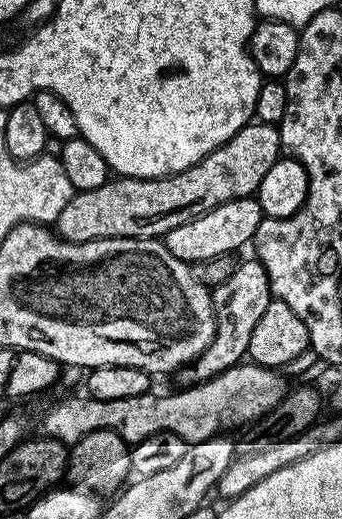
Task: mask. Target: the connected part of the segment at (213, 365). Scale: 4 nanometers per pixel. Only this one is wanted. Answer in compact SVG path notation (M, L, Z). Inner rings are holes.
M255 257L241 258L236 264L234 273L230 273L227 281L222 281L222 285L211 288L210 294L212 308L216 311L216 335L207 349L200 354L199 359L175 372L174 379L177 379L180 382L177 384L184 389L193 387L195 383L204 383L207 379L213 379L214 376L221 375L226 369L241 362L248 354L254 327L261 320L266 307L273 301L266 269Z

